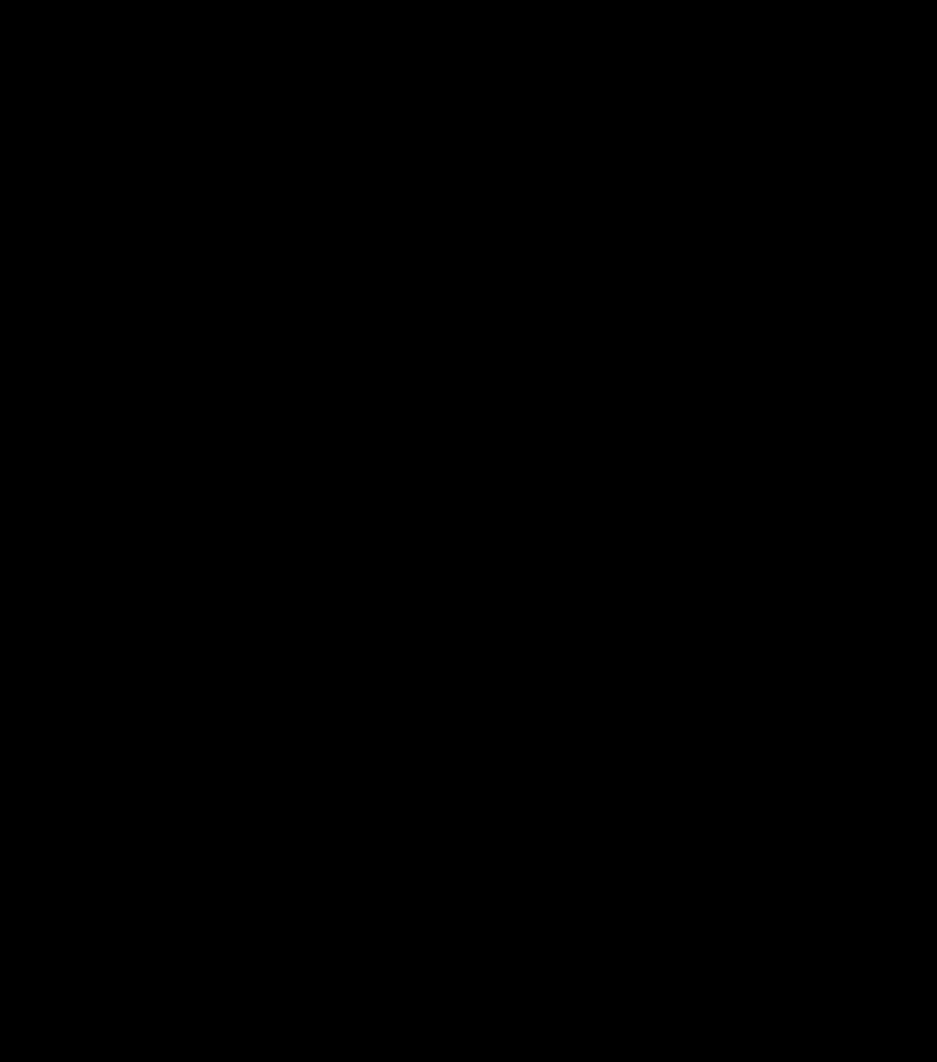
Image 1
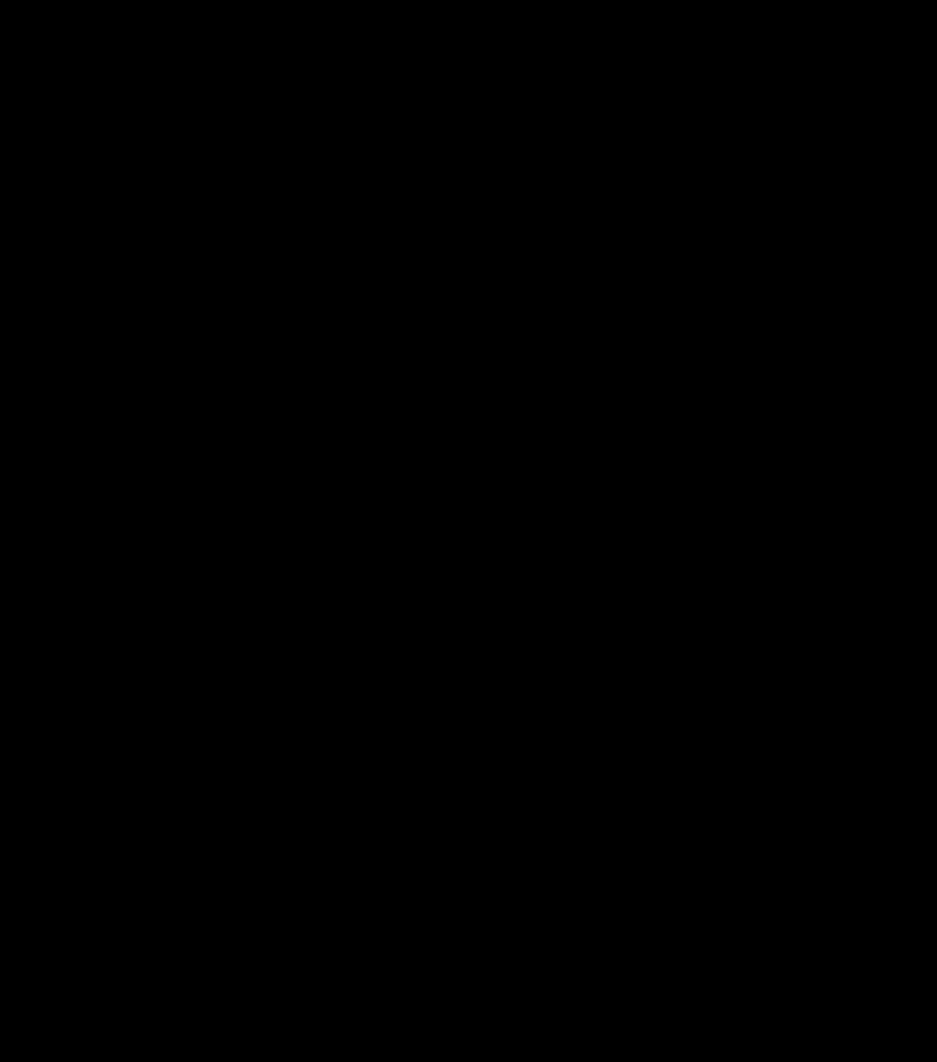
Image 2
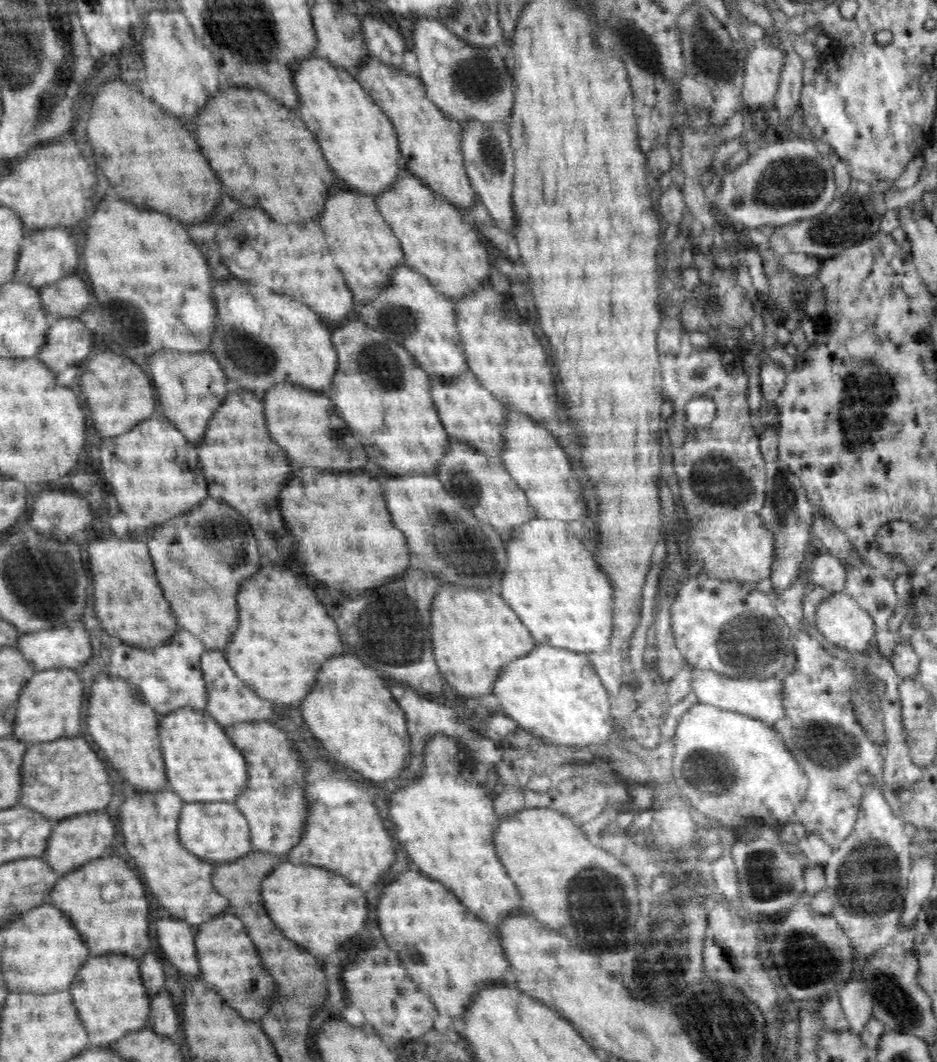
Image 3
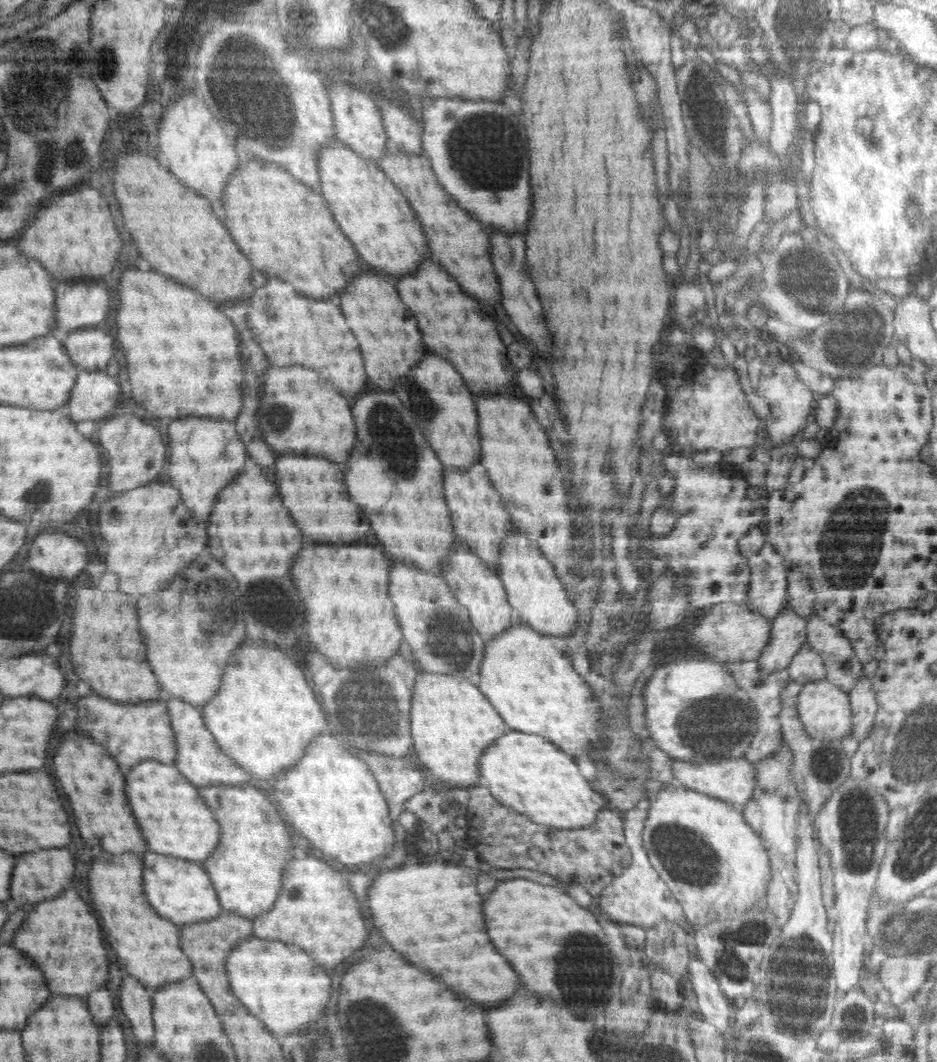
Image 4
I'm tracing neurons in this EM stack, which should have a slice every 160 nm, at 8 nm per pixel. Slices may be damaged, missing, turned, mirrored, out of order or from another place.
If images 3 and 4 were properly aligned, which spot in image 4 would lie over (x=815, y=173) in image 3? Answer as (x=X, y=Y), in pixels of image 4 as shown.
(x=816, y=284)

